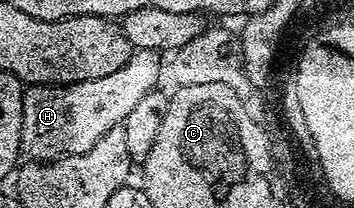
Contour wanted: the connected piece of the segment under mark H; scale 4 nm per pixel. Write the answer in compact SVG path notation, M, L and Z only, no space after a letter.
M135 50L124 68L100 80L69 82L66 86L30 86L22 95L22 154L27 159L52 162L70 154L86 154L112 128L126 121L128 112L159 85L162 66L152 50Z

